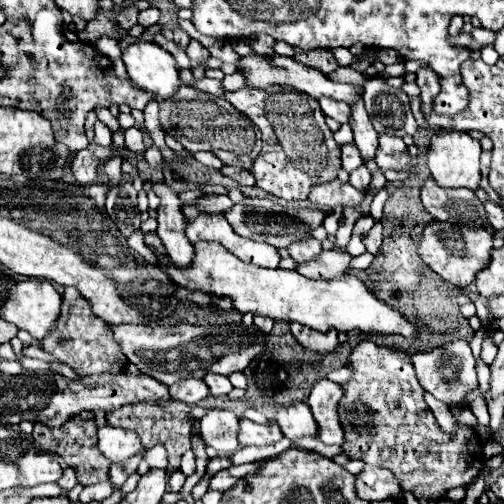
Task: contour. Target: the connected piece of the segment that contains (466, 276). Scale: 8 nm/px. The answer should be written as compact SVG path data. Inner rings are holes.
M429 222L421 234L421 242L417 246L417 256L443 280L453 284L455 288L465 288L475 280L475 274L489 264L489 250L493 248L493 236L487 226L461 226L453 222Z

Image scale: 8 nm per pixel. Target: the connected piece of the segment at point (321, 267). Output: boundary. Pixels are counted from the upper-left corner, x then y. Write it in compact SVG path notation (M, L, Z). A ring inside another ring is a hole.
M337 250L321 252L317 260L311 260L307 264L297 264L295 270L307 278L337 278L347 274L351 256L341 254Z

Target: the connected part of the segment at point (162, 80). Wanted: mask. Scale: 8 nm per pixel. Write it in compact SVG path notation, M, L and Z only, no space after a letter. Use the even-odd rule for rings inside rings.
M135 40L121 52L121 60L137 86L159 98L173 96L175 88L181 84L175 58L155 42Z

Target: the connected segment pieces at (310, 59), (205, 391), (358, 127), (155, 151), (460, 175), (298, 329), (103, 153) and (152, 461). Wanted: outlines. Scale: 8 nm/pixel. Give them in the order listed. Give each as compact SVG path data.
M316 49L306 53L302 51L298 54L296 53L294 58L306 66L322 71L324 74L329 74L329 71L333 72L338 68L333 56L331 56L329 62L329 51L326 52L326 50Z
M183 378L183 380L175 382L169 388L169 392L171 392L171 396L175 400L187 402L187 404L197 404L203 398L209 396L209 388L207 388L207 384L205 384L203 378Z
M359 100L359 104L355 104L355 108L351 108L351 124L353 128L353 134L355 134L355 144L361 152L361 156L367 156L367 158L375 158L375 152L377 152L377 138L379 134L375 132L371 120L369 120L369 114L365 110L365 104L363 100Z
M152 145L146 150L145 158L153 168L161 168L161 166L163 166L164 158L162 157L160 150L155 145Z
M439 130L429 144L427 150L427 166L431 170L431 176L435 182L443 188L471 188L477 190L481 182L479 172L479 156L481 156L481 144L479 140L471 138L467 132L457 130Z
M291 324L291 334L307 350L333 352L337 348L337 332L315 332L313 328L303 328L303 324Z
M91 144L87 150L77 152L75 160L73 160L73 176L77 180L77 184L95 184L97 182L97 170L99 166L109 160L109 156L113 156L117 150L111 148L103 148L97 144Z
M155 444L151 450L143 452L143 460L147 460L147 464L153 468L167 468L167 450L163 444Z

